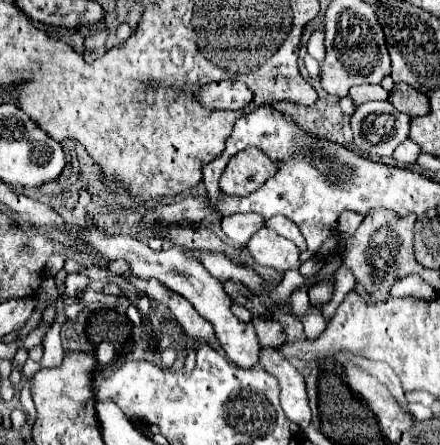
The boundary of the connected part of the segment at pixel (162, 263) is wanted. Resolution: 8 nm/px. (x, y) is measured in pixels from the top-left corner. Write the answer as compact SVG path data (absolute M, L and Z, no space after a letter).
M70 226L70 234L78 234L78 238L86 238L86 242L90 242L90 246L94 246L94 250L98 250L98 254L102 254L106 260L126 260L130 264L130 270L134 276L138 278L156 278L160 280L164 286L168 286L170 290L178 292L180 296L188 298L192 302L192 306L198 310L200 316L204 316L212 326L214 326L214 334L220 342L220 346L224 348L226 356L240 368L252 368L258 364L258 354L260 354L260 342L256 336L254 326L248 322L240 322L230 306L232 300L230 296L224 292L222 282L218 282L216 278L210 276L210 272L196 260L196 258L186 258L186 252L178 246L172 246L168 250L152 250L146 242L132 238L132 236L124 236L124 234L104 234L98 228L88 228L88 230L80 230Z

